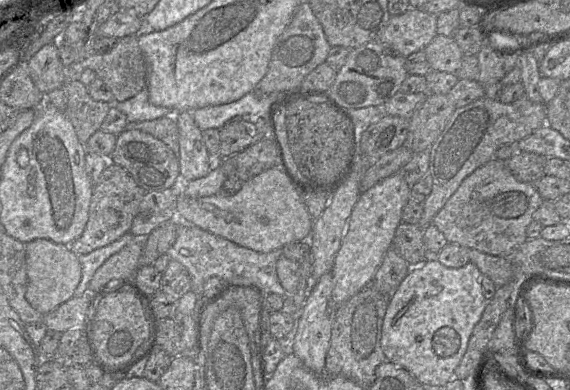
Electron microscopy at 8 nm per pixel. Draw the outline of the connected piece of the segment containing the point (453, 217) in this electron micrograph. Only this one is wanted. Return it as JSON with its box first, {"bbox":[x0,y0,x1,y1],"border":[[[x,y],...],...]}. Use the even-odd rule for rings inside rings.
{"bbox":[432,158,543,257],"border":[[[496,158],[468,175],[432,219],[432,224],[445,236],[448,243],[476,249],[490,255],[510,257],[528,238],[527,227],[543,198],[533,183],[519,181],[507,168],[505,161]]]}

